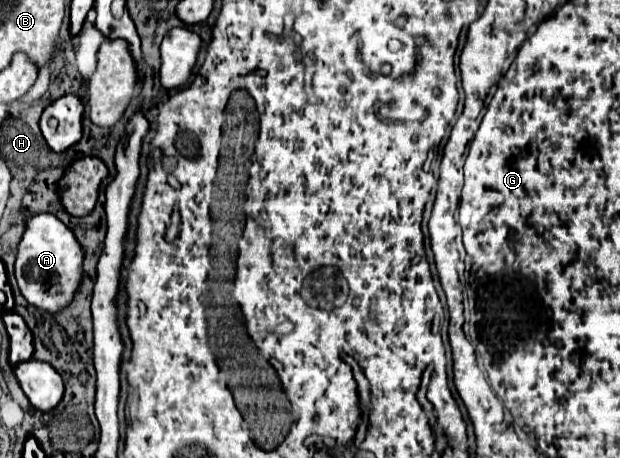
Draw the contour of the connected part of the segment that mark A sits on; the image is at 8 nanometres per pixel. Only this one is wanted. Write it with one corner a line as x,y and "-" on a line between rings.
36,214
28,220
26,232
18,246
16,258
16,280
20,286
22,296
42,308
46,312
60,312
72,304
80,284
82,284
82,262
84,262
84,248
76,240
76,234
64,226
54,214

